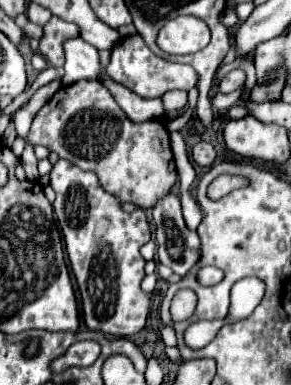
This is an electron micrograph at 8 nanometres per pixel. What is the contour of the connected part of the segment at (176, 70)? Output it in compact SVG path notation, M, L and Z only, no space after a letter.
M139 35L135 37L123 37L117 41L111 53L111 63L105 69L109 77L121 85L131 89L143 98L159 98L172 89L189 91L197 83L197 73L189 65L177 65L171 61L163 61L151 49L143 43Z

